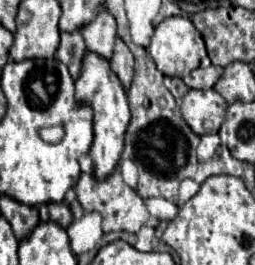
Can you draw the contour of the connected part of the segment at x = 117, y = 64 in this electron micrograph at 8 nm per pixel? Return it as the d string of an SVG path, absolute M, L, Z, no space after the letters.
M120 37L116 39L116 47L114 47L114 55L112 55L110 67L116 73L116 77L120 79L124 91L128 91L130 89L130 83L132 83L132 75L134 75L134 71L132 71L134 57L132 57L130 49L126 47L126 43Z

